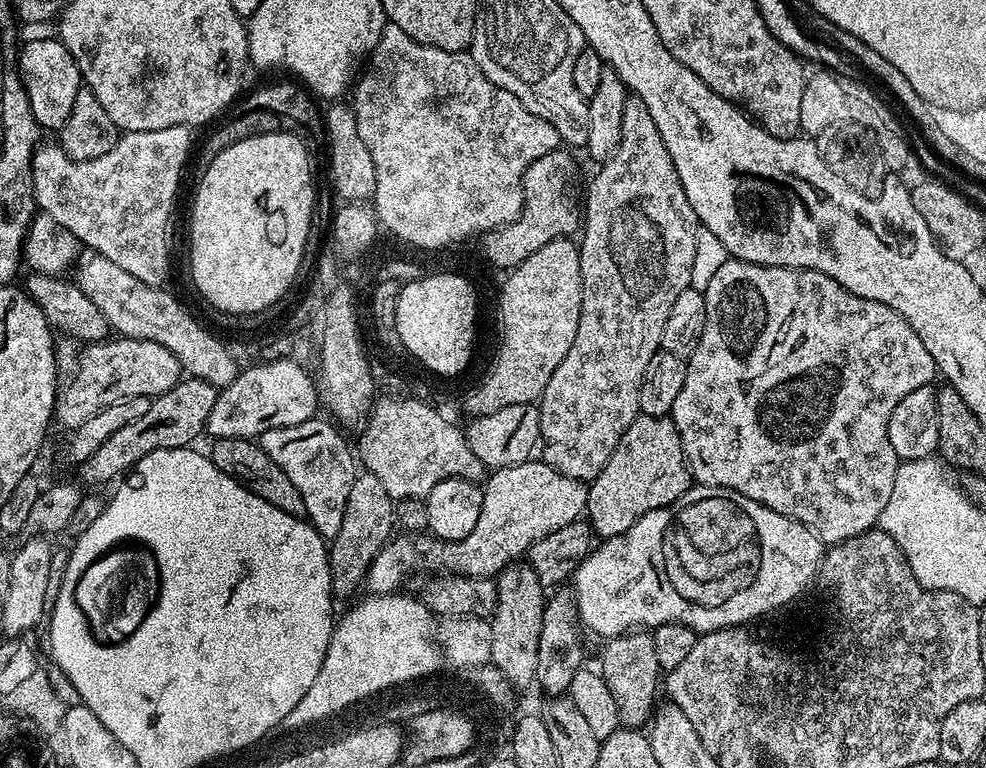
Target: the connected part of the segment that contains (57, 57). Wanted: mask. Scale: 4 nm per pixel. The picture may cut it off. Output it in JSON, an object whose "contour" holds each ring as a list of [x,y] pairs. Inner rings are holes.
{"contour":[[[58,38],[46,42],[23,42],[18,52],[18,71],[20,81],[30,98],[30,110],[34,110],[41,129],[59,130],[66,118],[70,118],[70,110],[74,110],[78,90],[82,87],[80,71],[70,50],[66,50]]]}

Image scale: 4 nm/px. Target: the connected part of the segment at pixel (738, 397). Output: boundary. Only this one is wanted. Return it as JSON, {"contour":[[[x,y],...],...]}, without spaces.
{"contour":[[[729,258],[718,269],[718,274],[714,274],[714,278],[710,278],[710,286],[703,289],[703,293],[706,298],[706,326],[702,330],[702,338],[698,338],[698,346],[694,346],[692,353],[686,357],[686,382],[683,383],[678,398],[674,399],[670,413],[670,418],[680,435],[682,450],[688,460],[688,471],[691,472],[693,481],[696,484],[705,484],[706,486],[729,488],[754,502],[758,502],[762,506],[766,506],[770,510],[774,510],[778,514],[782,514],[786,518],[802,522],[825,546],[840,544],[843,540],[849,540],[863,532],[873,531],[879,525],[882,509],[886,507],[886,501],[890,499],[890,493],[894,491],[894,474],[902,463],[900,457],[894,454],[894,446],[890,446],[890,438],[888,437],[890,414],[894,414],[894,406],[898,406],[898,402],[902,402],[902,398],[906,398],[906,394],[910,394],[910,390],[929,387],[933,383],[932,379],[937,379],[938,376],[934,358],[930,358],[930,350],[926,346],[922,346],[922,338],[918,338],[918,334],[914,334],[914,330],[906,322],[906,318],[902,318],[902,314],[890,310],[890,306],[886,306],[882,302],[874,302],[870,298],[862,298],[858,294],[850,294],[850,290],[846,290],[838,282],[834,282],[834,278],[816,272],[812,268],[775,268],[774,266],[762,266],[761,264],[751,264],[745,260]]]}

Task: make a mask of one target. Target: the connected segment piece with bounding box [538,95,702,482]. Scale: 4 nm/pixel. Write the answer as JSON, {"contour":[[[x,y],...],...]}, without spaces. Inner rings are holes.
{"contour":[[[629,95],[626,106],[622,110],[622,138],[618,142],[618,146],[614,150],[614,154],[609,156],[607,160],[599,165],[600,173],[593,178],[588,184],[588,197],[584,200],[584,216],[582,212],[582,224],[584,220],[584,240],[579,241],[580,246],[580,269],[582,270],[582,310],[578,318],[578,334],[574,334],[574,342],[570,342],[570,350],[566,350],[566,358],[562,358],[562,362],[558,362],[558,370],[554,370],[554,374],[550,374],[550,382],[546,382],[546,390],[541,394],[538,401],[540,412],[540,437],[544,453],[542,459],[545,464],[549,464],[554,470],[558,470],[562,474],[566,474],[575,480],[591,482],[602,470],[602,466],[606,466],[606,462],[610,462],[610,454],[614,454],[614,450],[618,446],[618,442],[622,438],[622,434],[626,434],[626,430],[636,421],[636,417],[641,415],[639,406],[639,395],[642,391],[643,375],[646,374],[646,366],[650,363],[650,358],[656,352],[661,351],[660,339],[662,338],[662,330],[666,326],[666,317],[670,314],[670,306],[674,306],[674,301],[678,299],[678,294],[682,294],[682,290],[686,290],[690,286],[690,270],[694,270],[694,242],[696,235],[701,230],[701,223],[696,219],[694,214],[694,206],[690,206],[690,198],[686,198],[686,190],[682,190],[682,182],[678,178],[678,170],[674,170],[674,162],[670,158],[670,150],[666,150],[666,142],[662,142],[662,134],[658,134],[658,126],[654,126],[654,118],[650,118],[650,110],[646,110],[646,102],[642,102],[642,98]]]}

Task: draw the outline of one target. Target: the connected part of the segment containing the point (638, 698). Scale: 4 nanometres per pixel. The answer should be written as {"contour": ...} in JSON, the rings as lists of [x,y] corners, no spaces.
{"contour":[[[633,630],[622,636],[611,637],[605,644],[608,645],[604,648],[604,657],[600,660],[598,671],[617,703],[621,725],[633,730],[639,729],[647,725],[654,715],[654,705],[657,703],[656,679],[662,676],[658,657],[654,654],[652,633],[648,630]]]}

